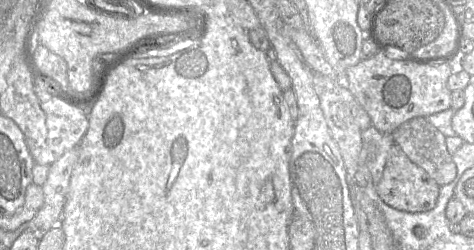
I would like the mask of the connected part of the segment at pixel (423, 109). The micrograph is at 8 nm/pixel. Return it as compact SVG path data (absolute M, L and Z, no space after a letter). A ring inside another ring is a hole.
M378 52L375 56L361 60L349 67L344 73L344 84L352 93L359 105L366 111L372 125L383 133L392 133L404 122L416 118L427 118L430 115L451 108L451 91L447 87L450 75L456 70L455 64L417 65L402 60L393 60L386 56L386 52Z

